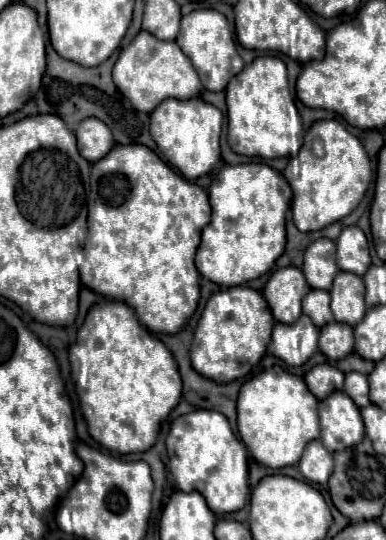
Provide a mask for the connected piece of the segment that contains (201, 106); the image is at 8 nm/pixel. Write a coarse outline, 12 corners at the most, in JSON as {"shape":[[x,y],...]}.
{"shape":[[168,98],[150,114],[158,150],[188,180],[218,166],[222,112]]}

